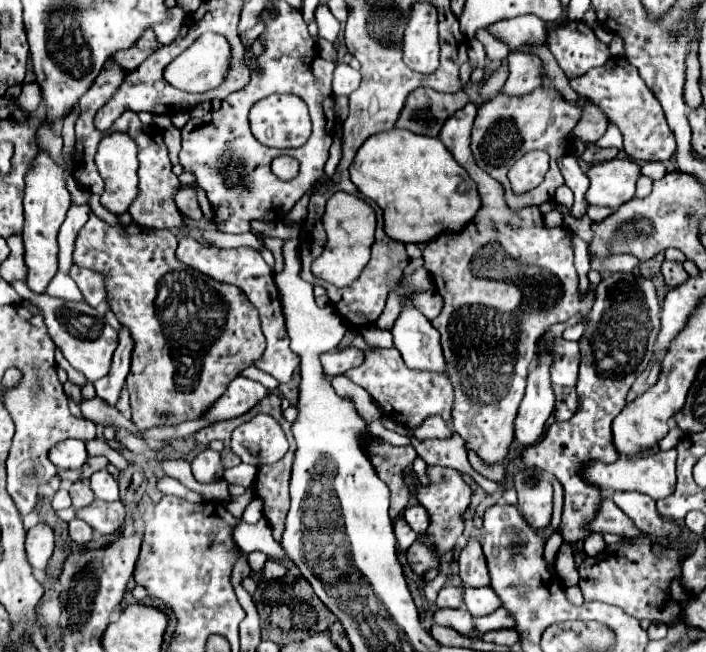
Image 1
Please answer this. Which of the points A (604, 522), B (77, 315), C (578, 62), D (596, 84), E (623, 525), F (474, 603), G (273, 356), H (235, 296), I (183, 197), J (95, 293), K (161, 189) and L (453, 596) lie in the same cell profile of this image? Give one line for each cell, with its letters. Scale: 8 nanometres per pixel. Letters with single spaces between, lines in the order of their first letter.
A E
B
C
D
F
G
H
I
J
K
L

